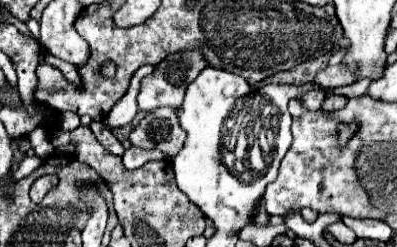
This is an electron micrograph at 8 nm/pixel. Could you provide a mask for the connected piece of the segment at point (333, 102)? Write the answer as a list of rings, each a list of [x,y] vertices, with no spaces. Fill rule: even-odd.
[[[328,96],[328,98],[324,100],[324,104],[322,104],[322,110],[324,110],[324,112],[340,110],[342,106],[346,106],[346,102],[348,102],[348,98],[344,98],[344,96]]]

